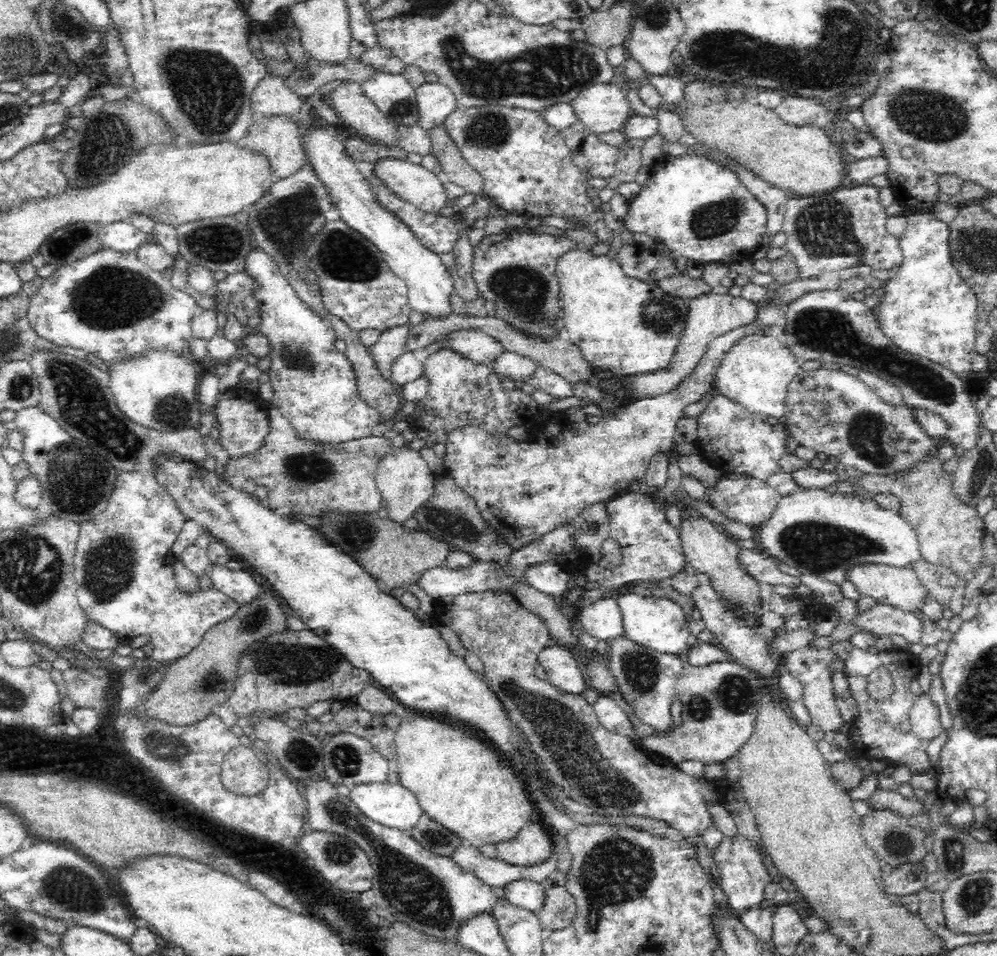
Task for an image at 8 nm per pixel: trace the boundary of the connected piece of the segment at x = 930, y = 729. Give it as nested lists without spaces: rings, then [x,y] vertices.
[[[922,692],[915,698],[914,704],[909,710],[909,723],[911,730],[920,740],[929,742],[942,734],[940,711],[928,692]]]

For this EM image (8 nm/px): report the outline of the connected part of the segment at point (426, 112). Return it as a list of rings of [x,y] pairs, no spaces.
[[[438,81],[426,82],[415,88],[415,100],[418,105],[417,125],[427,132],[442,125],[444,119],[457,109],[452,91]]]

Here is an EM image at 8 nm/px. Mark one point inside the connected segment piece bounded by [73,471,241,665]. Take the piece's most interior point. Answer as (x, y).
(123, 567)

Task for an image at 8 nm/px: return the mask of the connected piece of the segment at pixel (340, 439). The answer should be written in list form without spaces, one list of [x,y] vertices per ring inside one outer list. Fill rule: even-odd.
[[[255,247],[247,256],[244,270],[259,284],[258,291],[253,296],[263,315],[254,333],[270,338],[272,343],[272,352],[267,355],[267,372],[270,375],[269,382],[272,384],[274,397],[269,406],[278,408],[280,413],[286,416],[299,437],[314,443],[340,444],[370,436],[372,428],[382,422],[381,415],[378,410],[365,404],[358,395],[357,379],[352,366],[347,356],[336,350],[335,341],[338,338],[331,325],[300,300],[290,281],[279,272],[279,266],[267,252]]]

